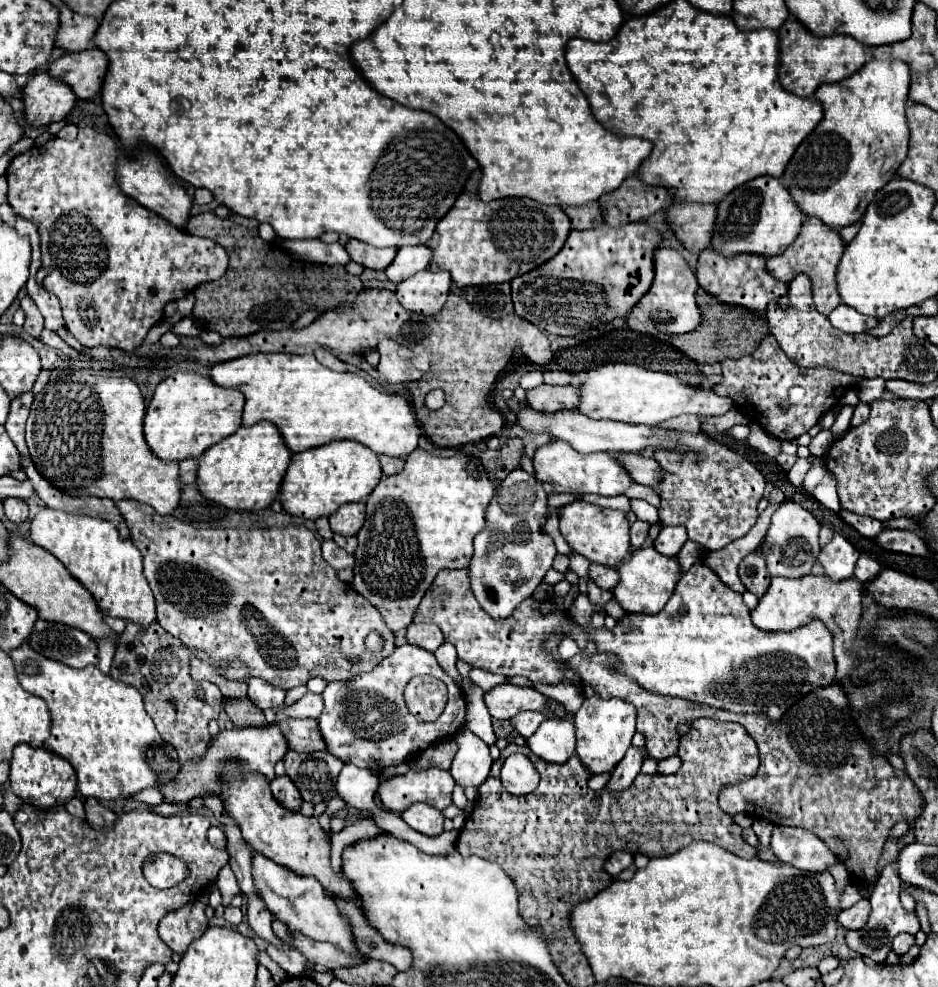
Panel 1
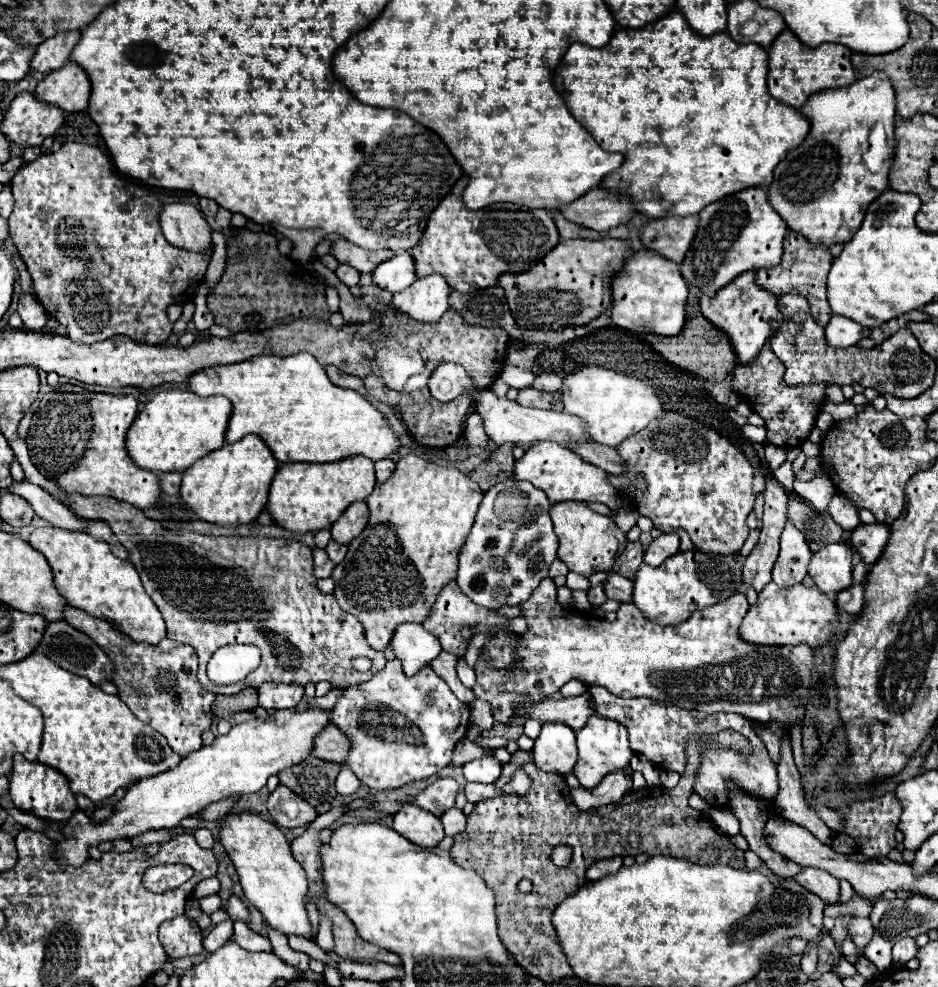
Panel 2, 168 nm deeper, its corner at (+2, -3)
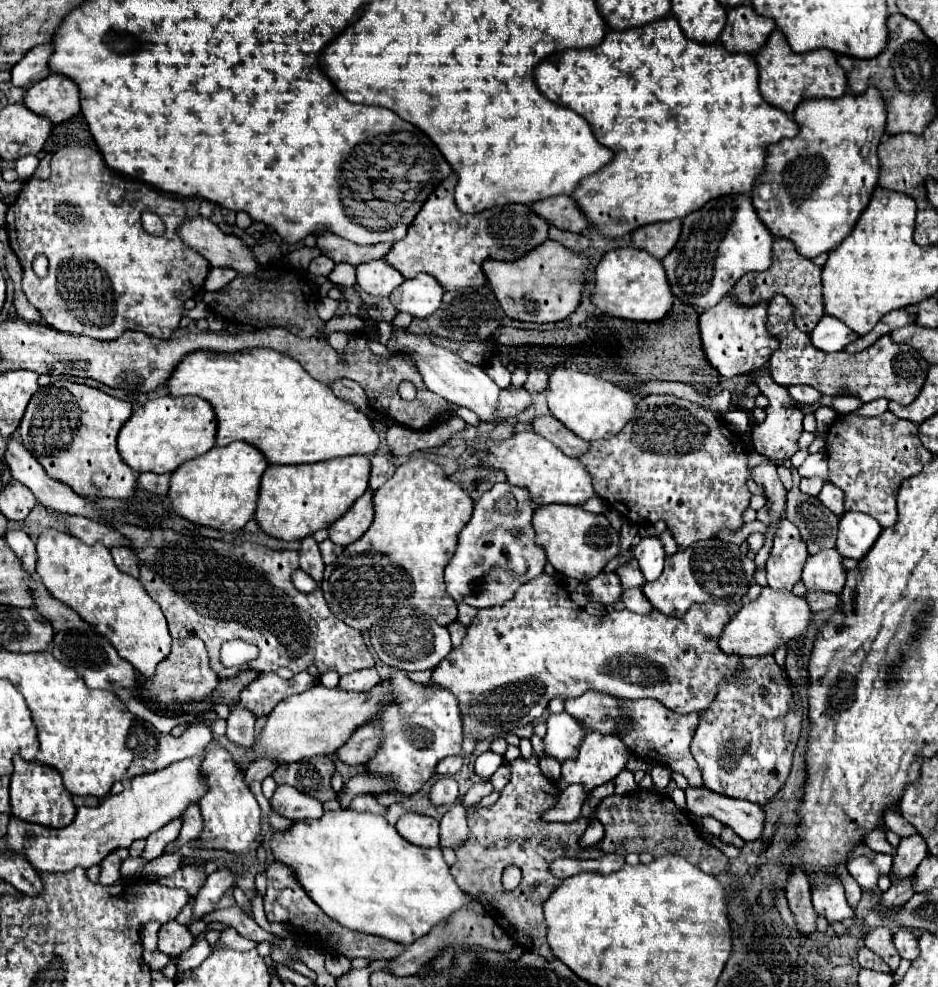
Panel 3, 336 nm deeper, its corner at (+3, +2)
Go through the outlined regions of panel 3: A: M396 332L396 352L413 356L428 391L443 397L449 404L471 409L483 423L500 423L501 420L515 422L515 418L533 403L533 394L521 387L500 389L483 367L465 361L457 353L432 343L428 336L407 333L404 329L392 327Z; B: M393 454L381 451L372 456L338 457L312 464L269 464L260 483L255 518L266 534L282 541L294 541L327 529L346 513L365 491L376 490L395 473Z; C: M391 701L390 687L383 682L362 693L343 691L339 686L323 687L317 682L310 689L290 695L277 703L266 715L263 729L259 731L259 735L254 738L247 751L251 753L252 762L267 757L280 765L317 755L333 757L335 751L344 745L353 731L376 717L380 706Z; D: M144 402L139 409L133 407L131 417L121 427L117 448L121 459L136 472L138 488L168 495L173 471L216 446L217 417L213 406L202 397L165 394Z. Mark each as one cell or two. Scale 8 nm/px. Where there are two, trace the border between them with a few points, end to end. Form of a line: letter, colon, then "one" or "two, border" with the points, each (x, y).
A: two, border (502, 390), (499, 393), (496, 413), (500, 420)
B: two, border (370, 456), (370, 475), (368, 481), (370, 489)
C: one
D: two, border (170, 474), (168, 472), (144, 471), (137, 475)

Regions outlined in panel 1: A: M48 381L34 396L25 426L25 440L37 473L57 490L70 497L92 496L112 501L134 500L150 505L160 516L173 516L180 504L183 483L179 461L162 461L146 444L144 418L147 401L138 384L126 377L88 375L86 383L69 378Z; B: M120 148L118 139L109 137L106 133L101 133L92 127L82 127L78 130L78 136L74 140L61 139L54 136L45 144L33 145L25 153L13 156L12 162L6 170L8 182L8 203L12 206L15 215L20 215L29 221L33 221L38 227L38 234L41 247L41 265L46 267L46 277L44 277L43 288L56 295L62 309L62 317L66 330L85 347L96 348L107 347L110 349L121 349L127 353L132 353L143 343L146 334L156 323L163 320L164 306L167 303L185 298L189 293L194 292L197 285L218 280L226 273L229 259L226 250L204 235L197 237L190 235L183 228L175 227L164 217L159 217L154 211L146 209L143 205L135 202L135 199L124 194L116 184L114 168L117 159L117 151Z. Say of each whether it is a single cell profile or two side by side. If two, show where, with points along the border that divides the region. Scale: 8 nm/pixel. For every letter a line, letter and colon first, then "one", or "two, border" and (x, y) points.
A: one
B: one

